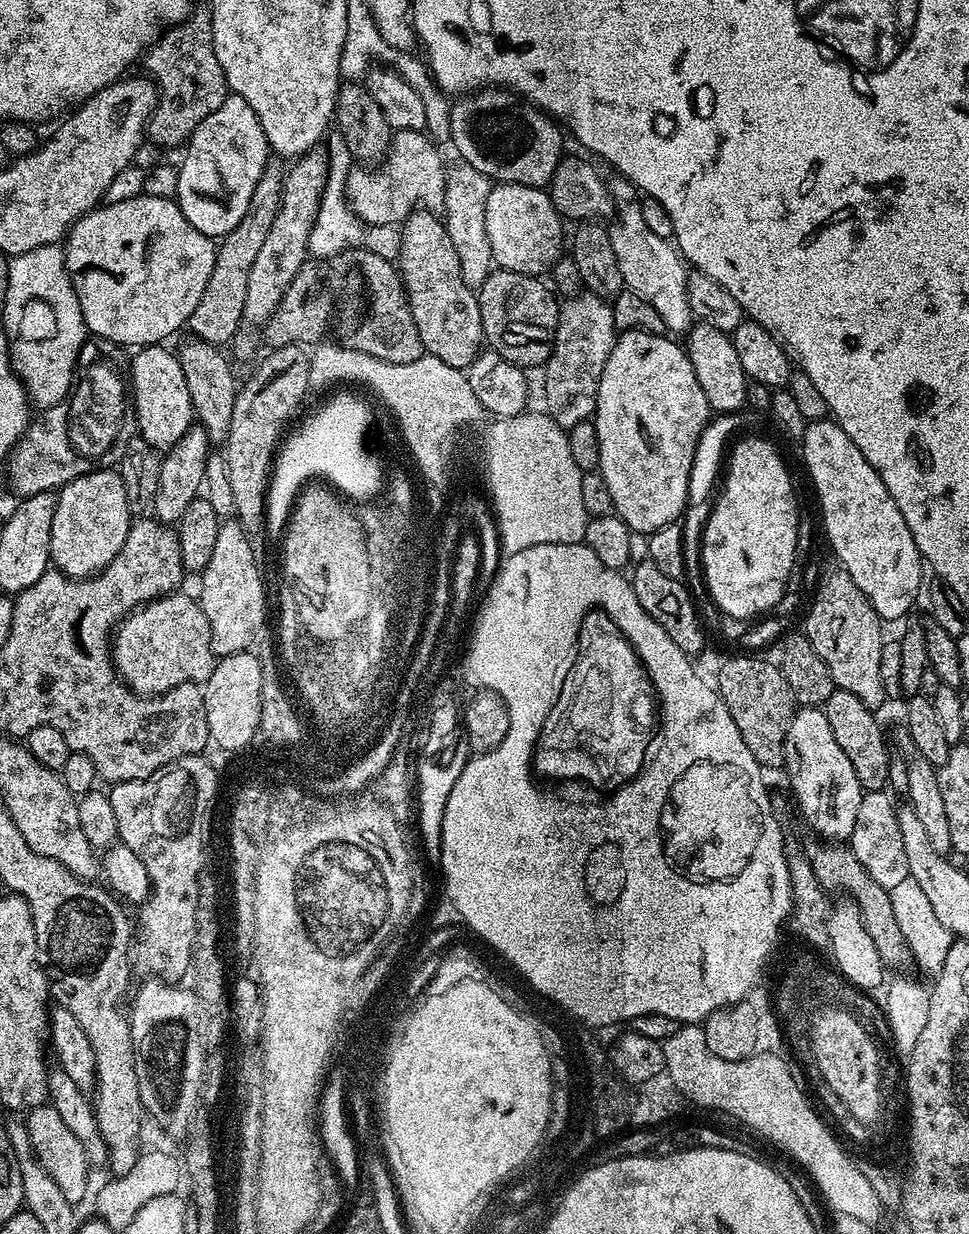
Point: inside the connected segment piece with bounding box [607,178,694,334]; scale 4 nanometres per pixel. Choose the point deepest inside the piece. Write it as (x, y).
(651, 267)

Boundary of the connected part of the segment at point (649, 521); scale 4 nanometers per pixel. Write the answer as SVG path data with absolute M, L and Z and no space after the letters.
M621 331L616 337L614 350L610 350L610 358L606 358L606 370L602 370L602 378L598 382L596 395L596 410L594 423L598 430L598 450L600 451L599 474L606 482L606 490L610 490L610 498L615 515L626 522L633 533L651 534L662 526L675 524L684 515L687 507L687 482L690 479L690 466L694 459L694 450L698 445L699 436L710 419L710 409L706 402L706 394L702 394L702 386L698 386L698 378L694 378L694 366L690 366L690 358L683 347L680 348L674 341L668 340L667 335L655 336L649 332Z

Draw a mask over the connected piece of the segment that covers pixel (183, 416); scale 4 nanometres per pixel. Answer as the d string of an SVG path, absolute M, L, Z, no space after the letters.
M164 346L141 347L132 360L132 380L130 376L130 404L136 407L139 439L157 450L175 448L194 424L192 399L186 386L186 374L182 374L180 357L166 349Z

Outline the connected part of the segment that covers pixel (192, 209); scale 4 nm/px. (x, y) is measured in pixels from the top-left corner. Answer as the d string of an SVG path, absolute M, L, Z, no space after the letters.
M230 94L222 102L222 106L218 106L218 110L210 114L210 118L202 118L200 125L188 137L183 152L184 161L179 161L178 164L178 190L174 197L182 214L190 222L190 226L194 226L202 234L213 238L229 236L234 226L238 226L238 222L246 218L250 202L254 198L254 186L258 186L264 176L264 169L270 163L270 145L263 133L258 114L250 108L246 99Z

